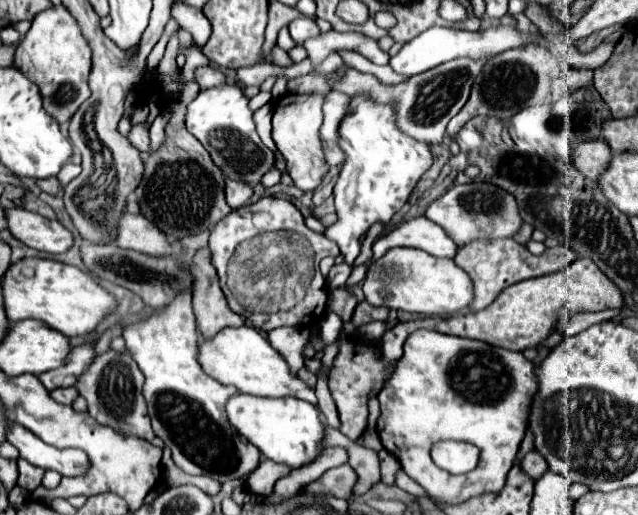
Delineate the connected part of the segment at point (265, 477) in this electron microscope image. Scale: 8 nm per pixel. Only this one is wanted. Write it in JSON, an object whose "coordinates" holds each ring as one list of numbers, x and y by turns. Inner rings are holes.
{"coordinates":[[265,458,265,460,261,460,261,464,257,466,257,470,253,470,253,472,247,476,245,488,247,488,251,494,255,494,255,496,265,498,265,496,269,496,269,494,273,492,275,482,277,482,279,478,287,476,289,472,291,472,289,466,285,466,285,464,275,464,275,462,271,462,271,460]]}

